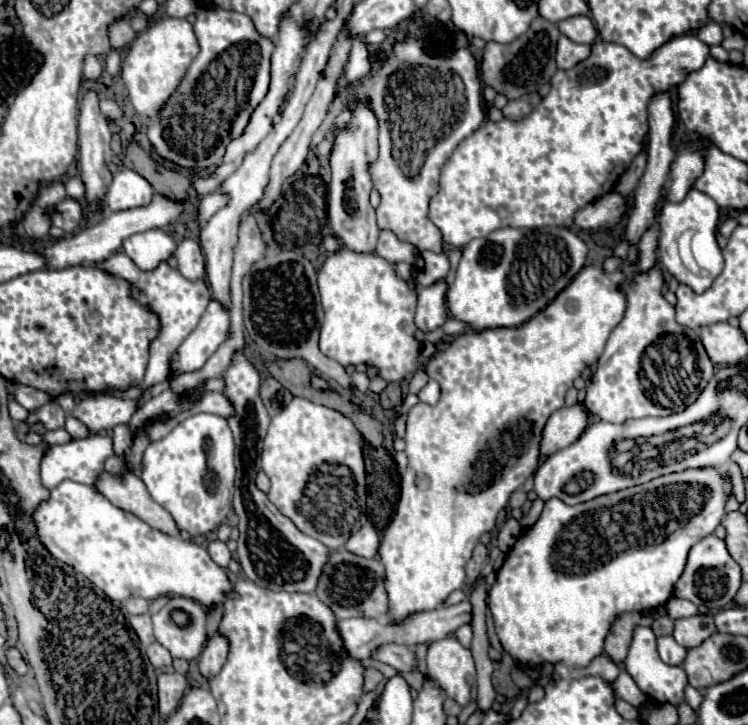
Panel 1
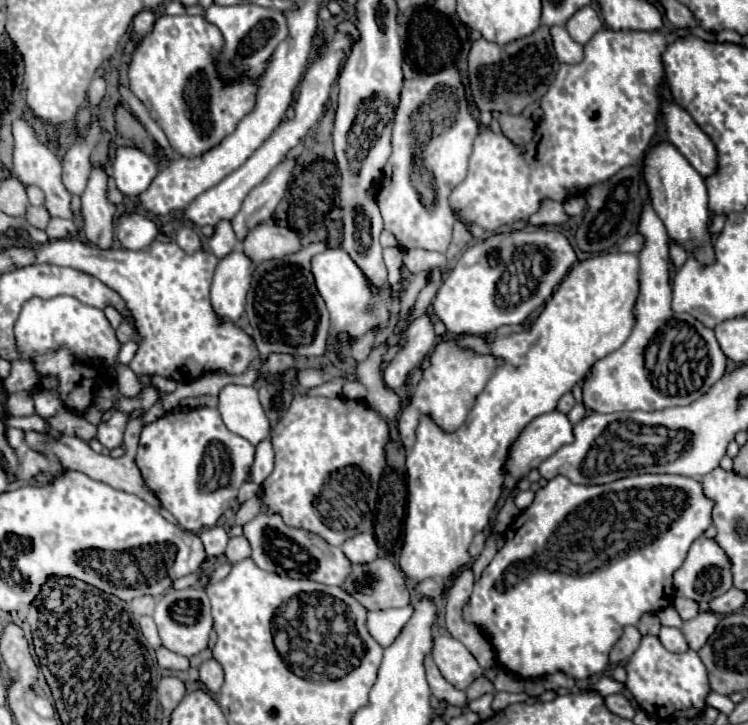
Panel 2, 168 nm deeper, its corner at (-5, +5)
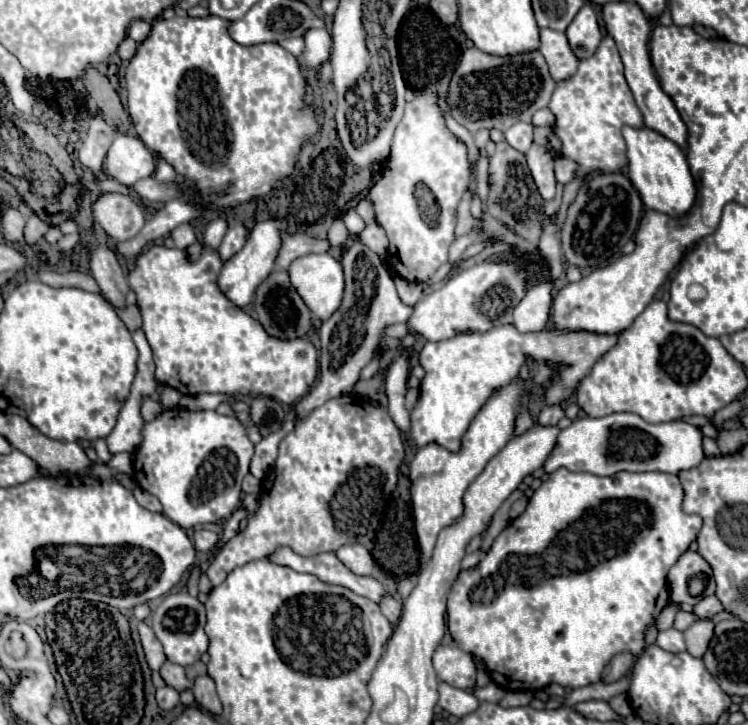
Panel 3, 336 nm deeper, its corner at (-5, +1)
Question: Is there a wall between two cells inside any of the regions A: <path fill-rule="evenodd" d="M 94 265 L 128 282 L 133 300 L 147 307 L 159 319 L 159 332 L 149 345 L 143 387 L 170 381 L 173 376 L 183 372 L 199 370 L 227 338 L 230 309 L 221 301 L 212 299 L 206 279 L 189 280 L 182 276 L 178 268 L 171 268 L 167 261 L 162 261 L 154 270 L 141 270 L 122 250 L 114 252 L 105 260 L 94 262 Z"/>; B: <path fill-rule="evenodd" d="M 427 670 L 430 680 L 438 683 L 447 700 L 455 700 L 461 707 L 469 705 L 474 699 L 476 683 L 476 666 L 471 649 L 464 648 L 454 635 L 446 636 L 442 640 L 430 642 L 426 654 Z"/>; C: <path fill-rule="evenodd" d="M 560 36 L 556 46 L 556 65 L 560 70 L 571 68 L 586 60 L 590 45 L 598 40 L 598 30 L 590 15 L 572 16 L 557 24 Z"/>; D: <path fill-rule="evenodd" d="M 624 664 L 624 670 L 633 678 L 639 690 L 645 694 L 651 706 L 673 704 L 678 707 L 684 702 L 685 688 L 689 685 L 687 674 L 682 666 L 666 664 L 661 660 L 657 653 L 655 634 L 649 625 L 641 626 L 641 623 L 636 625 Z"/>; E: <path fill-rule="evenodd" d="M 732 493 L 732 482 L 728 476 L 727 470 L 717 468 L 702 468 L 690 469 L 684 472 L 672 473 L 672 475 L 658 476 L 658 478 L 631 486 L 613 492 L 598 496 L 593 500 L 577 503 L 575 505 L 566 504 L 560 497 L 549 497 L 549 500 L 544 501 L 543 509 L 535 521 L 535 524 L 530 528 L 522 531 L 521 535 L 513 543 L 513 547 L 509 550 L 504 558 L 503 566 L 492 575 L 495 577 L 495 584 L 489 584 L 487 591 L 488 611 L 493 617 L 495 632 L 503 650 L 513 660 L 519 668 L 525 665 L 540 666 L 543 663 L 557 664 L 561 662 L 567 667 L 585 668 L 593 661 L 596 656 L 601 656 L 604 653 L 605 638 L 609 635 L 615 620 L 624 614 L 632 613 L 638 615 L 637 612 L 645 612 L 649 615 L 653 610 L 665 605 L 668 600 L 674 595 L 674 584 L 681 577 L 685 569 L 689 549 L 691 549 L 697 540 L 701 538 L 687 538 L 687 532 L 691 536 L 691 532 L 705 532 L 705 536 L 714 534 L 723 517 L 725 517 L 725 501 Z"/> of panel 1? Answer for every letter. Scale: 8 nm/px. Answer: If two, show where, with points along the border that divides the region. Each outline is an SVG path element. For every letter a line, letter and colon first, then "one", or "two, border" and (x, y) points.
A: two, border (212, 299), (200, 315), (197, 325), (175, 350), (170, 365), (173, 375)
B: one
C: two, border (560, 34), (563, 33), (577, 43), (589, 45)
D: one
E: one

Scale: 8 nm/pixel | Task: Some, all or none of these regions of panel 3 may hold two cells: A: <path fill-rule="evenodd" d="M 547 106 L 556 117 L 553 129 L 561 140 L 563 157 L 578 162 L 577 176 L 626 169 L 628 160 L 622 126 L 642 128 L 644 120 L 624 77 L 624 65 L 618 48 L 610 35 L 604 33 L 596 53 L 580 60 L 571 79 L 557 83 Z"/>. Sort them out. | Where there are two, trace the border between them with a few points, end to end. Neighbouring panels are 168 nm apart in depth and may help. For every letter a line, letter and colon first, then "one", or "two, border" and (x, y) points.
A: one

